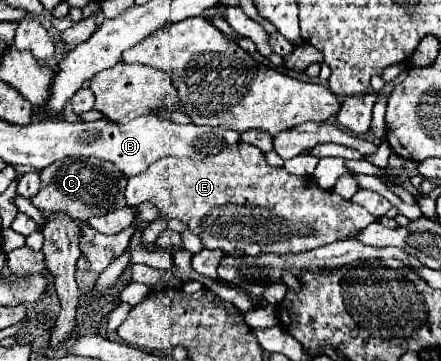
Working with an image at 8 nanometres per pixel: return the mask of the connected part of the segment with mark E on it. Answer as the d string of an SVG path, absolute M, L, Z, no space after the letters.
M232 144L216 156L204 160L192 158L162 158L138 176L128 178L126 204L136 208L144 202L154 202L162 216L174 216L188 224L190 232L200 236L206 248L220 248L228 256L258 256L264 252L298 254L326 246L338 240L354 238L362 228L376 222L376 218L336 192L322 190L310 176L294 176L286 168L274 168L266 162L264 154L250 144Z

